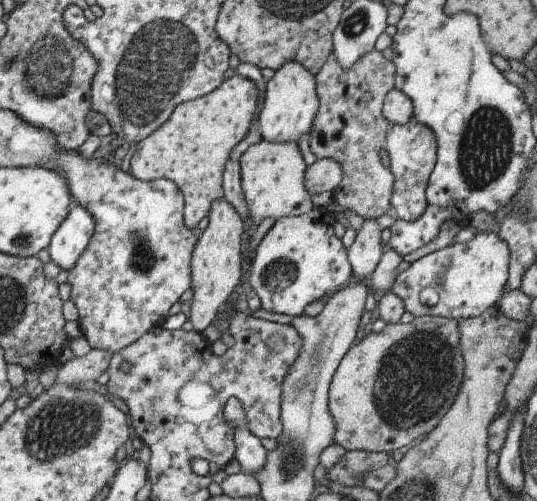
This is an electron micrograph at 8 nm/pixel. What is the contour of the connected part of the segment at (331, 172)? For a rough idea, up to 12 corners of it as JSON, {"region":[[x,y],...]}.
{"region":[[329,157],[308,164],[309,196],[333,192],[343,169]]}

